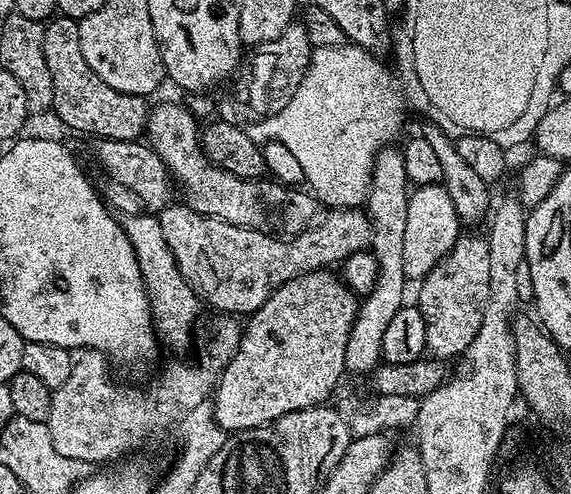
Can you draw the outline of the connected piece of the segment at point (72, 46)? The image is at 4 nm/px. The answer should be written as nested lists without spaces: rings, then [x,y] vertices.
[[[55,16],[43,27],[43,51],[49,77],[53,80],[53,104],[51,110],[71,130],[79,134],[92,134],[92,139],[136,141],[144,133],[149,102],[138,94],[117,92],[109,88],[93,68],[89,68],[81,53],[79,23],[76,19]]]

